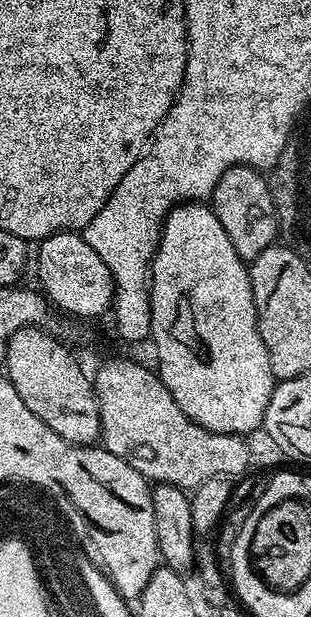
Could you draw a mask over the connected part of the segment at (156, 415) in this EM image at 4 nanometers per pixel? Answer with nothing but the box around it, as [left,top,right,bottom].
[93,358,248,492]

